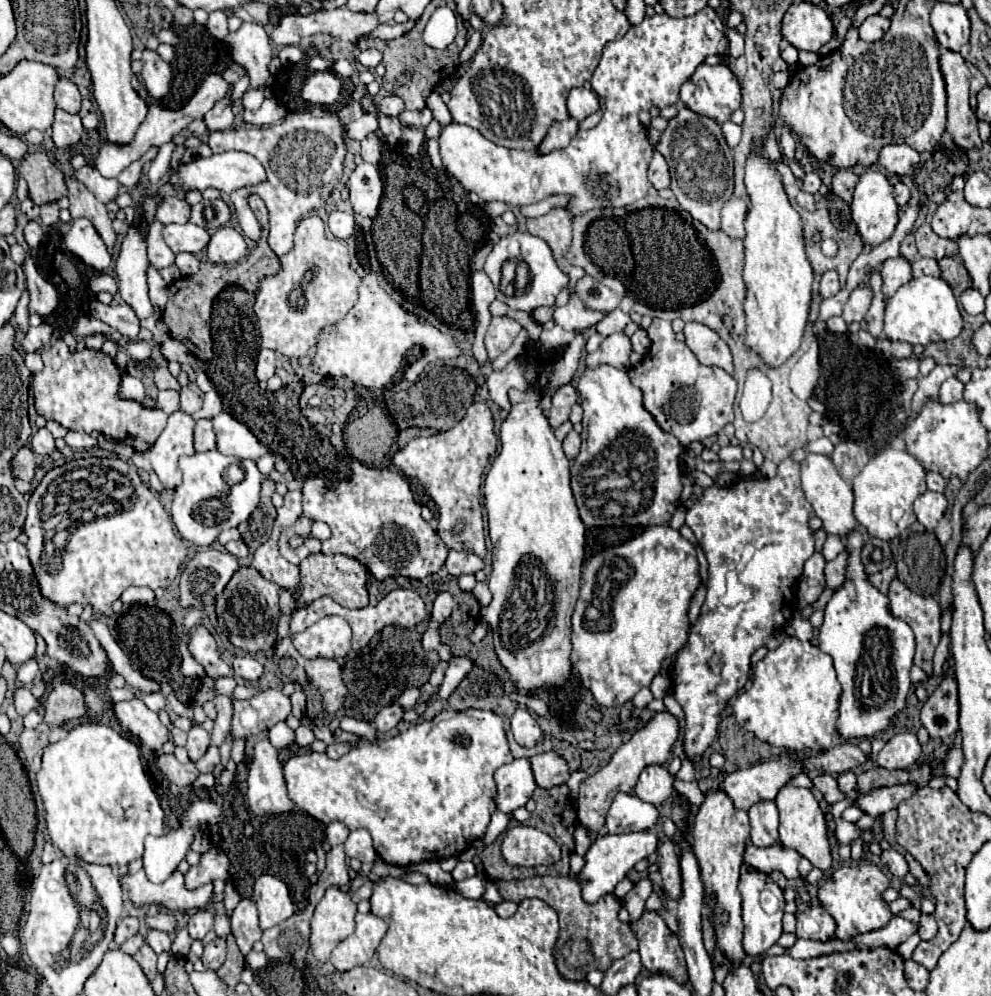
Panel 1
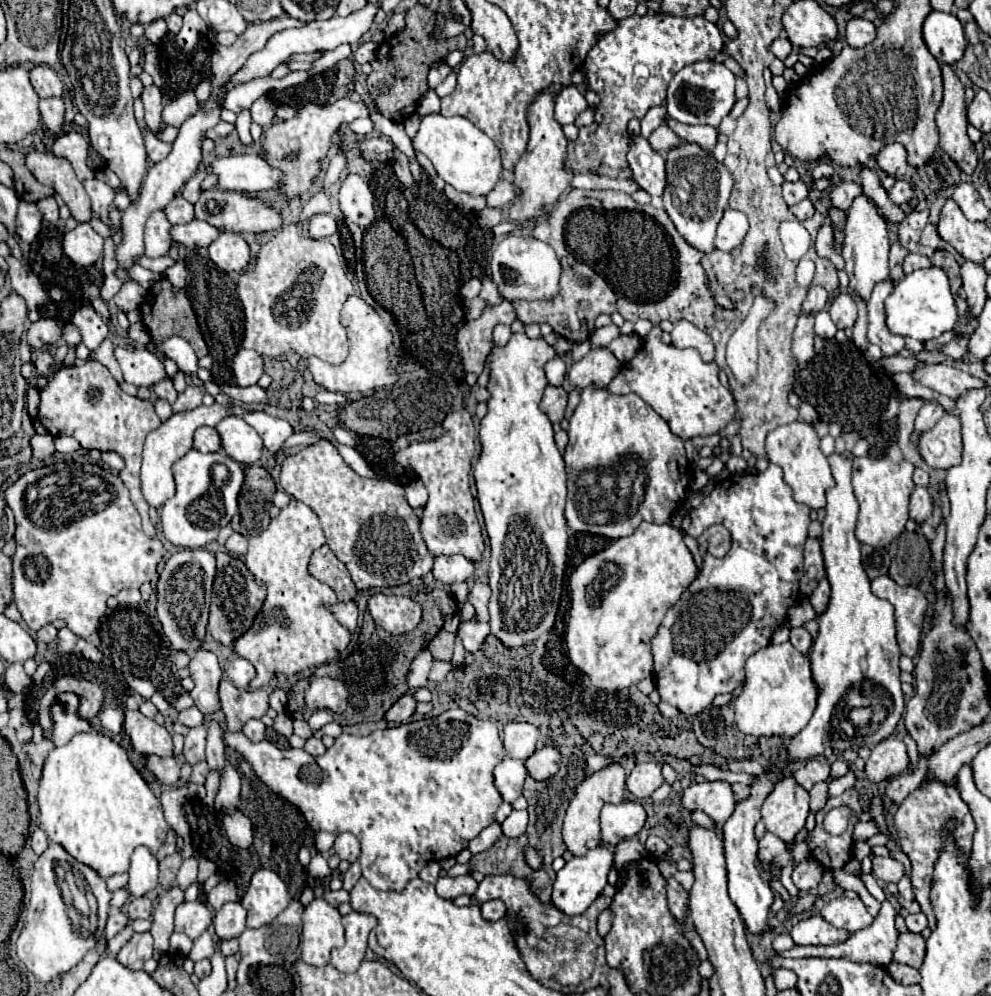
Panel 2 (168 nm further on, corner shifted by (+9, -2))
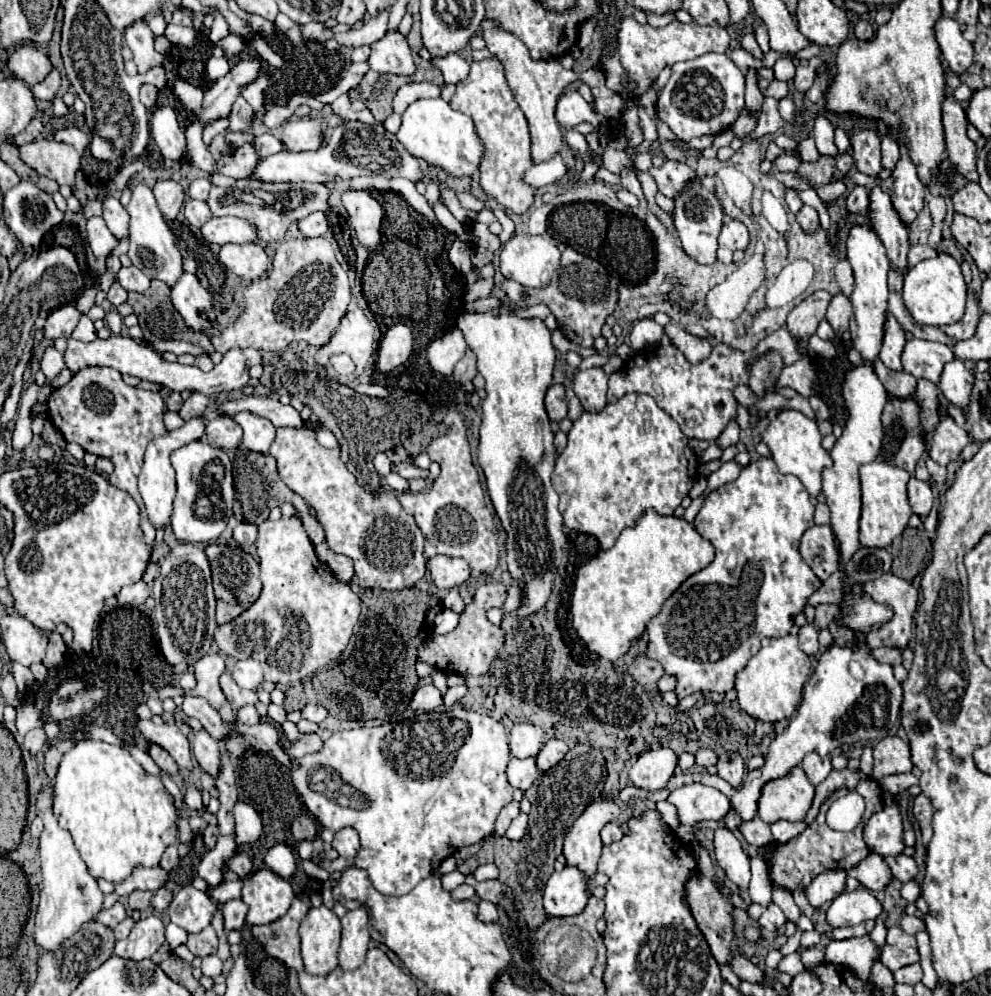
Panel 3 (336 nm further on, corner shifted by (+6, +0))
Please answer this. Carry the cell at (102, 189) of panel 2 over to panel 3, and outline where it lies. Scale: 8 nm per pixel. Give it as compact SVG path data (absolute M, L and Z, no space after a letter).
M115 196L103 198L103 218L105 218L109 230L111 230L119 240L129 234L129 214L127 214L127 210L121 206L119 198L115 198Z

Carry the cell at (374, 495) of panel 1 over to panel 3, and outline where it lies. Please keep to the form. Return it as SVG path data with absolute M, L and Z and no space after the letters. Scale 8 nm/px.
M277 428L269 454L277 460L279 478L315 512L329 548L353 560L361 588L405 590L423 578L425 538L393 490L379 490L375 496L365 492L341 462L339 448L323 448L313 428Z

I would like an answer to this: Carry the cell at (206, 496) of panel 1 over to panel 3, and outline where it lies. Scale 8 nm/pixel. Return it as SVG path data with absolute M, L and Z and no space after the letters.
M207 440L189 442L171 454L171 464L177 472L177 496L171 516L171 528L181 542L213 542L225 530L233 514L235 488L231 474L231 458Z

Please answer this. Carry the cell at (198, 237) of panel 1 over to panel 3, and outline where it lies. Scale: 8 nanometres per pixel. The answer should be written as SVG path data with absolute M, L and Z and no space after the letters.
M221 216L211 218L203 228L203 238L211 244L249 244L259 242L257 230L253 230L251 222L245 222L243 218L235 216Z

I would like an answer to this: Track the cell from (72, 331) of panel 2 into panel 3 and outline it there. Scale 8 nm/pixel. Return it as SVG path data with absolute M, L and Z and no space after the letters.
M109 336L107 340L95 338L93 342L81 342L69 338L69 346L65 350L65 368L71 370L73 374L87 368L87 366L109 366L119 370L121 374L131 374L137 376L141 380L149 380L149 382L159 382L163 386L167 386L173 392L181 392L181 390L191 390L191 392L201 392L201 394L219 394L219 392L229 392L229 390L241 390L249 384L249 366L253 364L263 364L261 354L255 348L235 348L229 350L223 360L211 370L211 372L201 372L197 366L183 366L179 362L165 362L159 352L155 352L149 344L133 340L129 336Z

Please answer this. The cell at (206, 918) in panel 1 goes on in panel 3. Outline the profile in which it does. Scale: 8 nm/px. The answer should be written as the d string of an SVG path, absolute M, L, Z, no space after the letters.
M187 884L173 896L167 914L171 922L185 928L187 932L201 932L205 926L211 924L215 910L217 904L207 892L201 892Z

